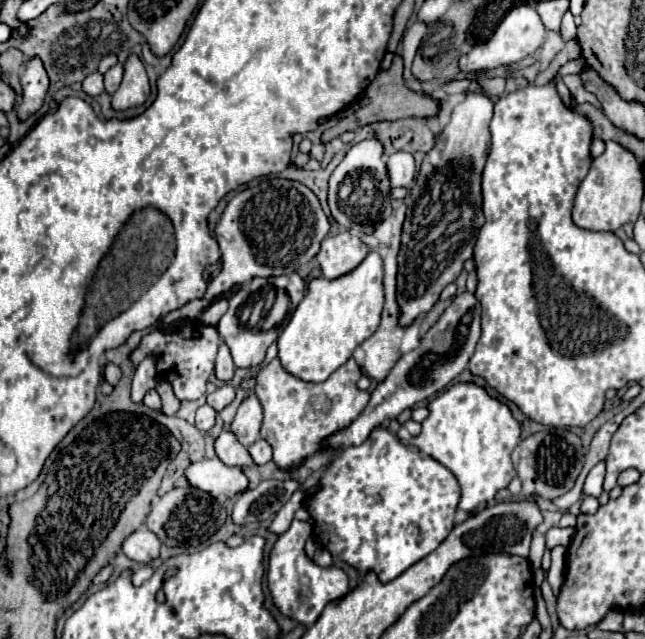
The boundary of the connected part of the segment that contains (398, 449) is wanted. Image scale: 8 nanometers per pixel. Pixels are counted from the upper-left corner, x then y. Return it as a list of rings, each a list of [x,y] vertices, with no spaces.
[[[374,429],[362,445],[350,445],[342,449],[340,455],[332,457],[318,485],[320,489],[312,497],[306,497],[304,503],[314,521],[316,543],[362,575],[374,571],[382,583],[396,579],[448,537],[460,501],[460,485],[456,477],[436,459],[402,445],[388,429]]]

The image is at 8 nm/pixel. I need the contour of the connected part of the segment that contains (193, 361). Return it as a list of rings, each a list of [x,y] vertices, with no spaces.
[[[198,321],[194,325],[190,323],[180,325],[176,333],[164,333],[160,329],[154,329],[150,335],[146,335],[140,341],[140,347],[132,353],[132,361],[138,365],[148,355],[158,357],[158,363],[160,363],[156,365],[158,377],[168,381],[174,387],[174,395],[180,401],[192,401],[192,399],[200,399],[206,393],[206,383],[210,375],[214,373],[214,359],[216,359],[216,351],[220,343],[222,339],[218,331]]]

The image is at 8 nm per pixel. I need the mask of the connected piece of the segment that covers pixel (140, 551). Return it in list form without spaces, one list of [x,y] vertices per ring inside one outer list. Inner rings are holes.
[[[136,529],[122,543],[122,553],[138,563],[150,563],[160,555],[160,539],[152,531]]]

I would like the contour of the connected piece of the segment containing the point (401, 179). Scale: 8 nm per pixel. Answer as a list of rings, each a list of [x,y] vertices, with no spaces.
[[[398,151],[396,155],[390,155],[386,159],[386,171],[388,171],[388,179],[390,179],[390,187],[408,187],[414,177],[416,177],[416,163],[414,157]]]

